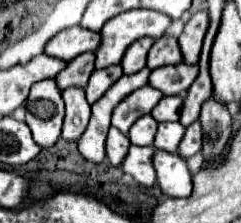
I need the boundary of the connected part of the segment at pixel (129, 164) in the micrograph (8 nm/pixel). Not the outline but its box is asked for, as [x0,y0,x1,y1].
[123,146,155,188]

